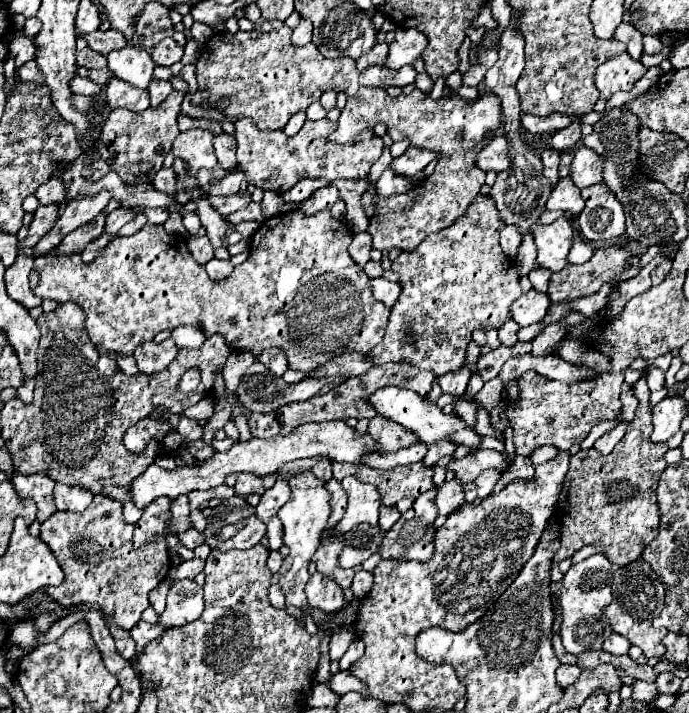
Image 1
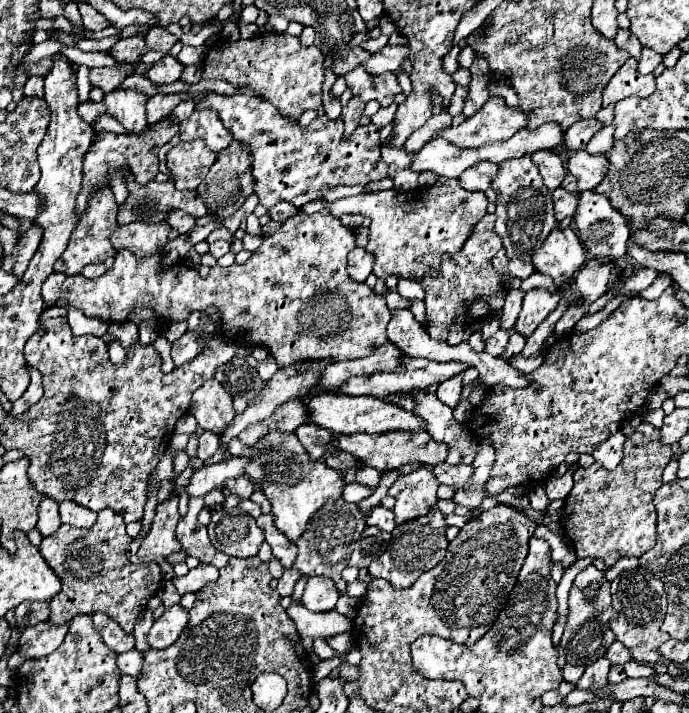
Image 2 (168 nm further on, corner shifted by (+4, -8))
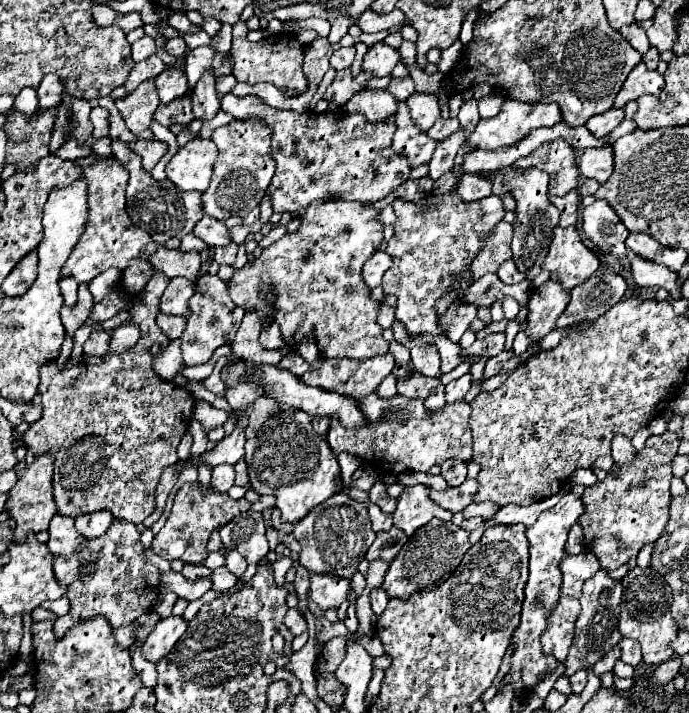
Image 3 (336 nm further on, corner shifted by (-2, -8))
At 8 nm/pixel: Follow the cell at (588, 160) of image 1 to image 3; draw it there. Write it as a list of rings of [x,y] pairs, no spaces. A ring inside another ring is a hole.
[[[613,147],[585,149],[585,153],[581,155],[579,171],[583,177],[597,179],[599,183],[607,181],[613,173]]]

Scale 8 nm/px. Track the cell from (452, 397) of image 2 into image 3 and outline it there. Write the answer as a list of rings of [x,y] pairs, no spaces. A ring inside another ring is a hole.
[[[465,373],[463,377],[451,381],[449,385],[445,385],[445,399],[447,403],[455,403],[455,401],[463,401],[465,393],[471,389],[471,375]]]

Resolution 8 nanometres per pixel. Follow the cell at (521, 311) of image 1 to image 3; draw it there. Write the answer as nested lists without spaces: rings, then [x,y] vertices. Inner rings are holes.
[[[547,281],[537,287],[529,299],[529,325],[525,329],[533,343],[539,343],[547,333],[555,329],[559,315],[569,303],[569,293],[561,289],[561,283]]]

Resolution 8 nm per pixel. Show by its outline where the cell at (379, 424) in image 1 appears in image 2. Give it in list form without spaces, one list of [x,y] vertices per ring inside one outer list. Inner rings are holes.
[[[423,431],[423,433],[379,433],[379,435],[359,433],[359,435],[351,435],[351,437],[347,437],[347,435],[335,437],[335,441],[341,451],[351,453],[361,463],[365,463],[377,471],[391,471],[405,463],[417,463],[417,461],[437,465],[437,463],[445,461],[445,457],[447,457],[447,445],[435,443],[427,431]]]

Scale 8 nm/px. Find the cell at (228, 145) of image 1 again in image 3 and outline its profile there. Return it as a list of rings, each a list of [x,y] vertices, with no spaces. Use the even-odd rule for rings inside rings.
[[[207,69],[201,79],[195,85],[195,91],[191,93],[193,101],[193,115],[201,121],[209,121],[217,115],[219,111],[219,101],[217,101],[217,91],[215,91],[215,73],[213,69]]]

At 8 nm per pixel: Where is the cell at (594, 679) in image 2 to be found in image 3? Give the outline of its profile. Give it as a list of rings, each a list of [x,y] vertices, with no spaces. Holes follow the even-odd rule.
[[[615,645],[607,655],[603,655],[603,657],[593,665],[595,675],[601,675],[601,673],[605,673],[605,671],[613,671],[613,665],[619,661],[619,657],[621,657],[621,649],[619,649],[619,645]]]

